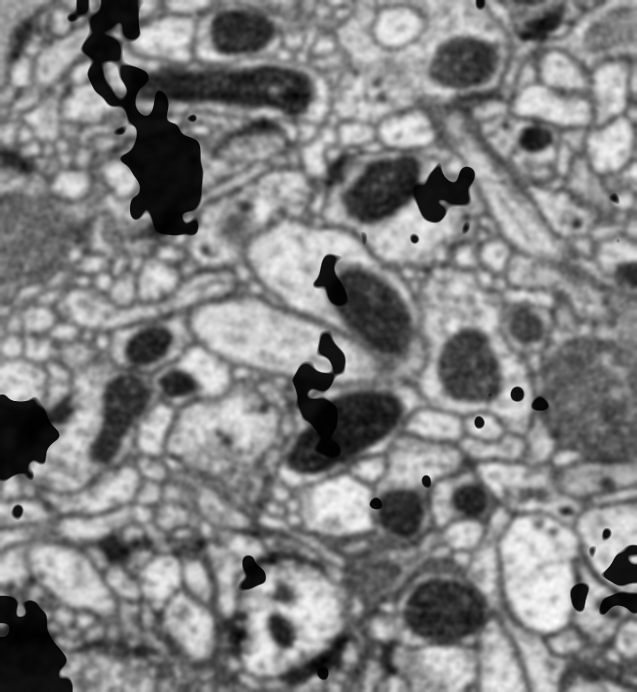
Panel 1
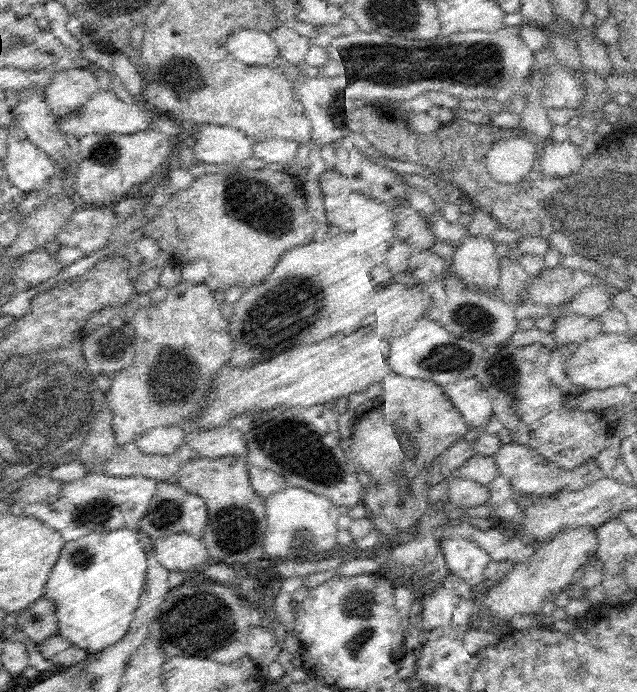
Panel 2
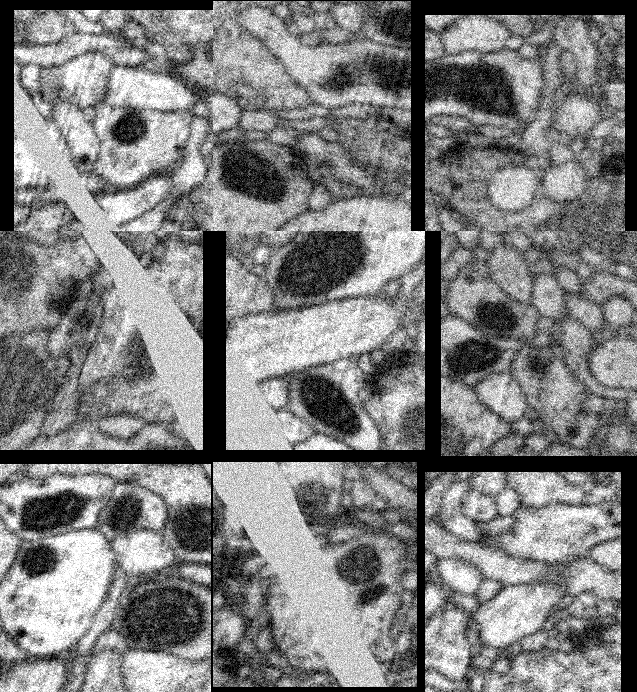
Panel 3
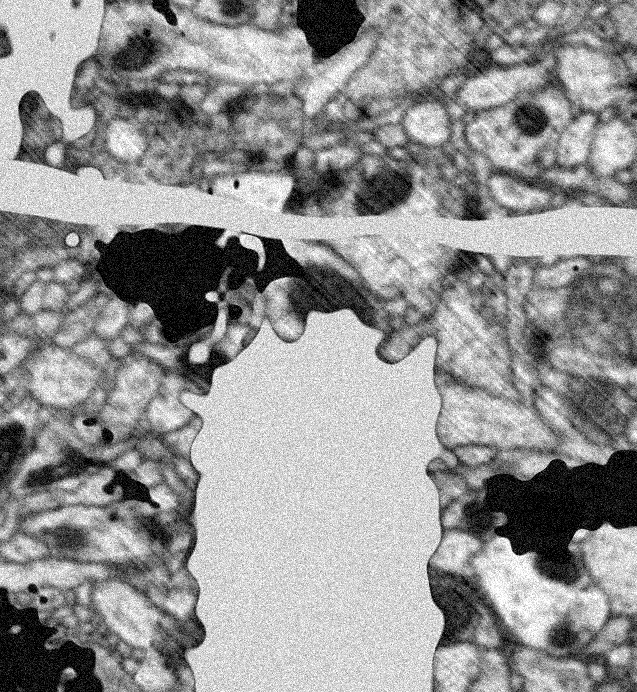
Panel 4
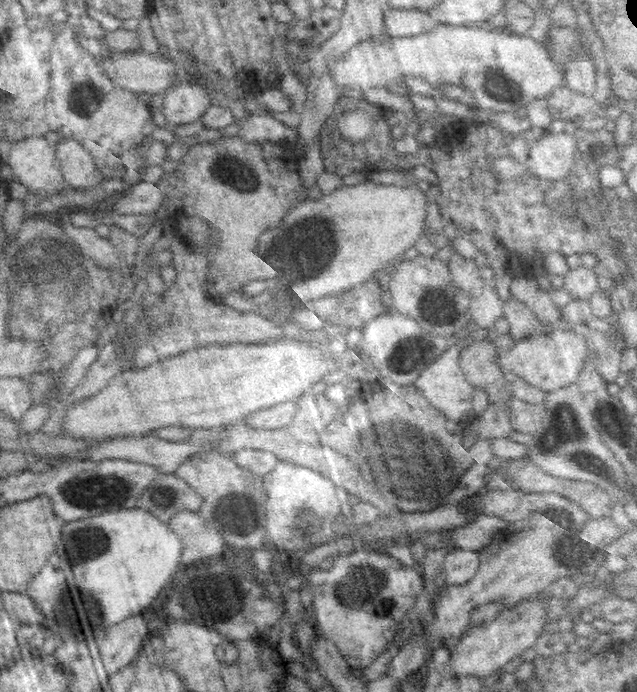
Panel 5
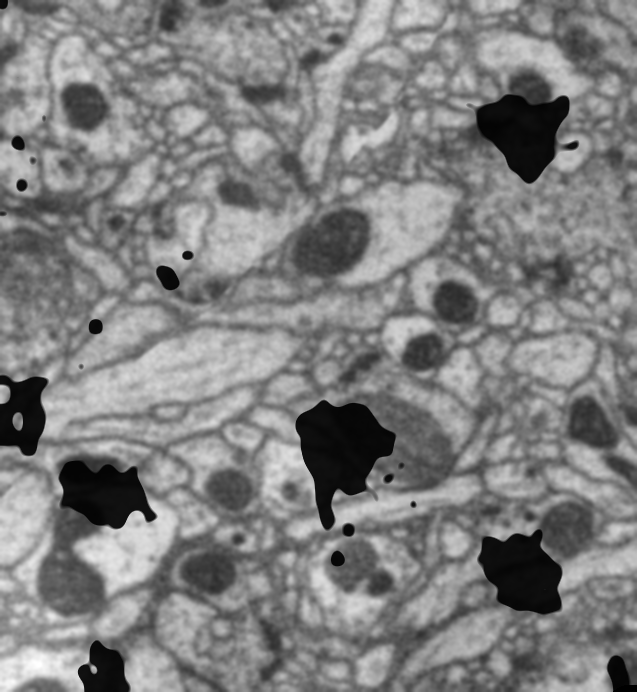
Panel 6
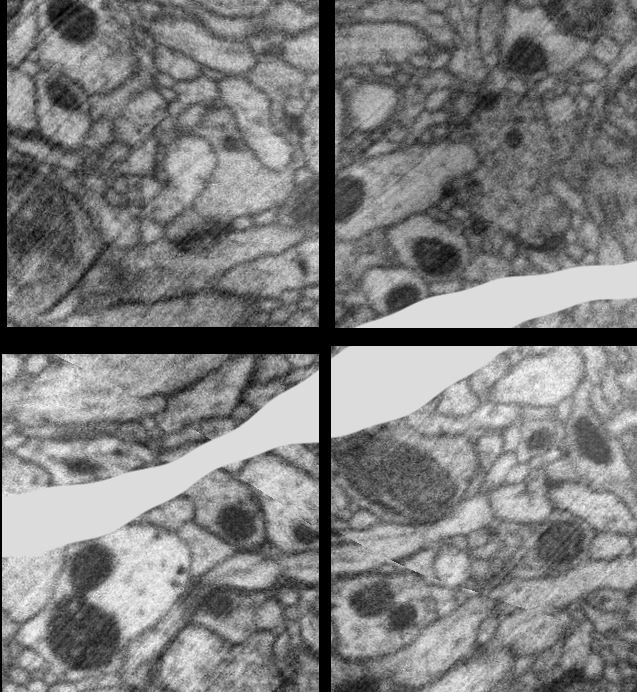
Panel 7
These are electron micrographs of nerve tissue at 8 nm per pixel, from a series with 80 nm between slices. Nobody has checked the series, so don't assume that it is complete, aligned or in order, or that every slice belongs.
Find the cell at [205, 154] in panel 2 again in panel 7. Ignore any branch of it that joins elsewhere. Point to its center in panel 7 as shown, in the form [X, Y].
[178, 66]

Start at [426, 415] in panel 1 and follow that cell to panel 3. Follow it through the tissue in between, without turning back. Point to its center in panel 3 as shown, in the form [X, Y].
[275, 394]

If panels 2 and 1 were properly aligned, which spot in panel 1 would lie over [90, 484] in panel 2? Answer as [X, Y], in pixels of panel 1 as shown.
[551, 465]

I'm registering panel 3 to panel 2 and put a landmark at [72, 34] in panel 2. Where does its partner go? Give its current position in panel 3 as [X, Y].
[95, 15]

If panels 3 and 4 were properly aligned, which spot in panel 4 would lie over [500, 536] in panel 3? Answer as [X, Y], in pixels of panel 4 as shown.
[139, 537]

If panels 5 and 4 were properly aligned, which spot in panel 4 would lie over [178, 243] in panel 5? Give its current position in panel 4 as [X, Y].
[467, 263]

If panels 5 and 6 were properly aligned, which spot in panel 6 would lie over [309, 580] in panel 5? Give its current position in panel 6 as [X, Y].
[304, 559]

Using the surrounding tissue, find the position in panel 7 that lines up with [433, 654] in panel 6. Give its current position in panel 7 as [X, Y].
[454, 691]

